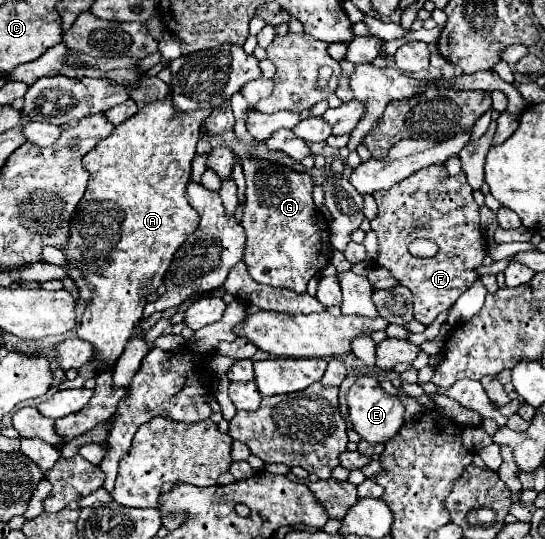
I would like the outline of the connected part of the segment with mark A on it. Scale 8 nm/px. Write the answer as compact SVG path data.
M162 69L157 77L169 86L168 96L163 101L145 105L131 119L117 125L107 139L97 143L97 147L83 157L83 167L91 173L91 177L71 221L69 249L63 251L67 257L65 269L77 283L81 299L87 299L87 311L81 317L77 337L95 347L93 359L101 361L97 371L109 371L121 357L133 327L143 317L147 295L155 293L163 285L163 277L175 251L185 243L199 223L197 211L185 199L185 187L189 183L191 161L201 135L201 123L209 111L177 111L172 101L170 69Z

